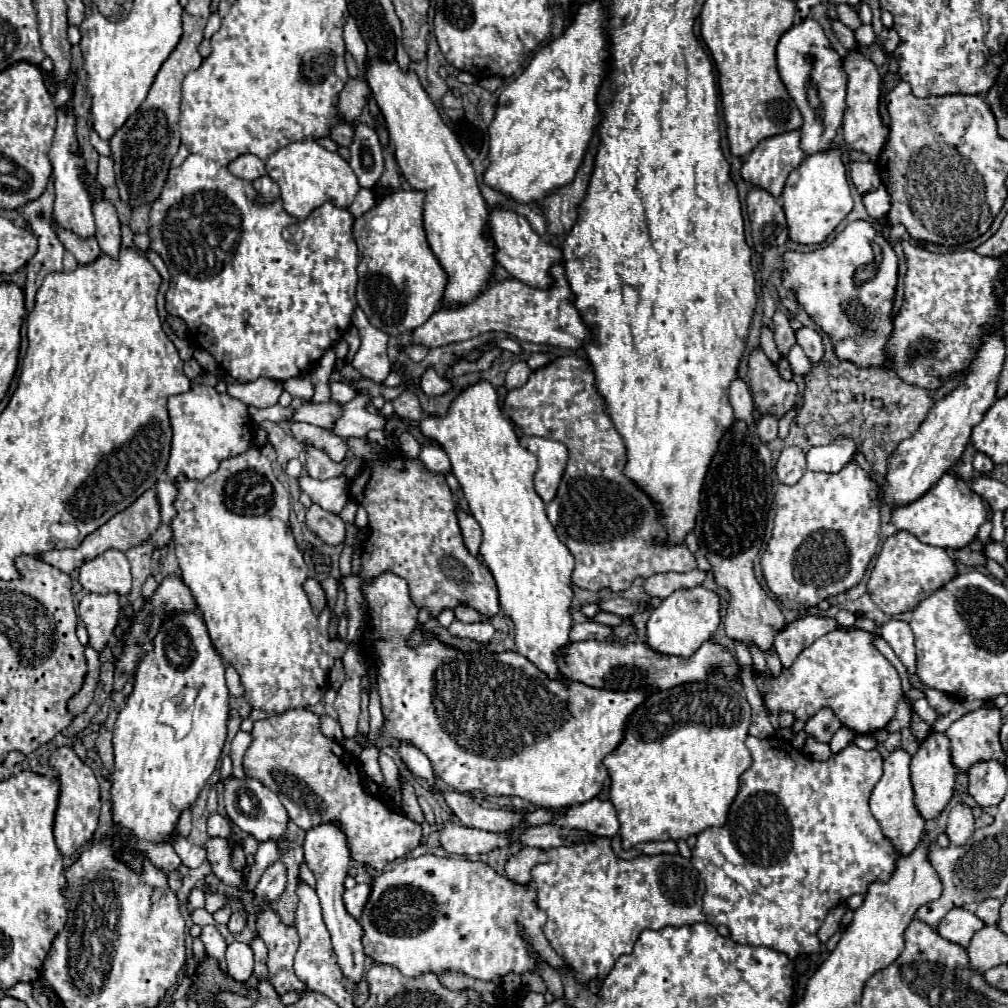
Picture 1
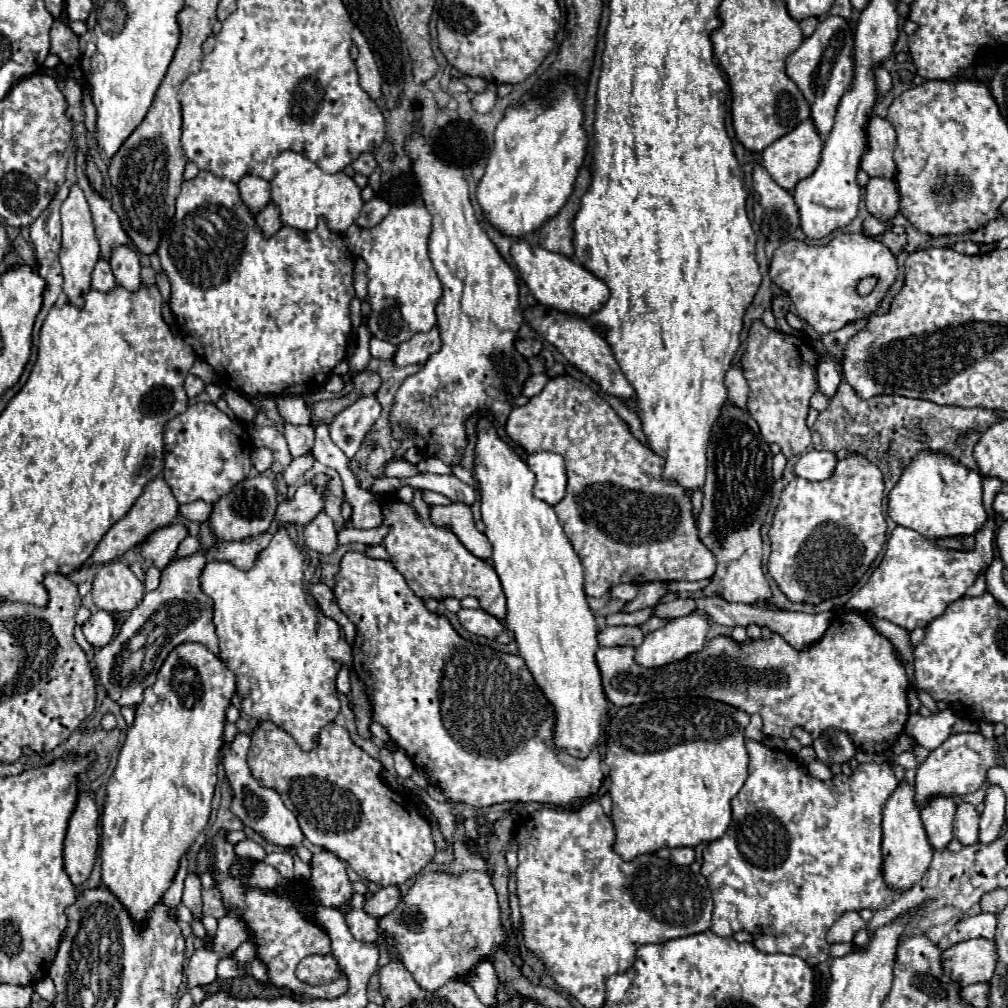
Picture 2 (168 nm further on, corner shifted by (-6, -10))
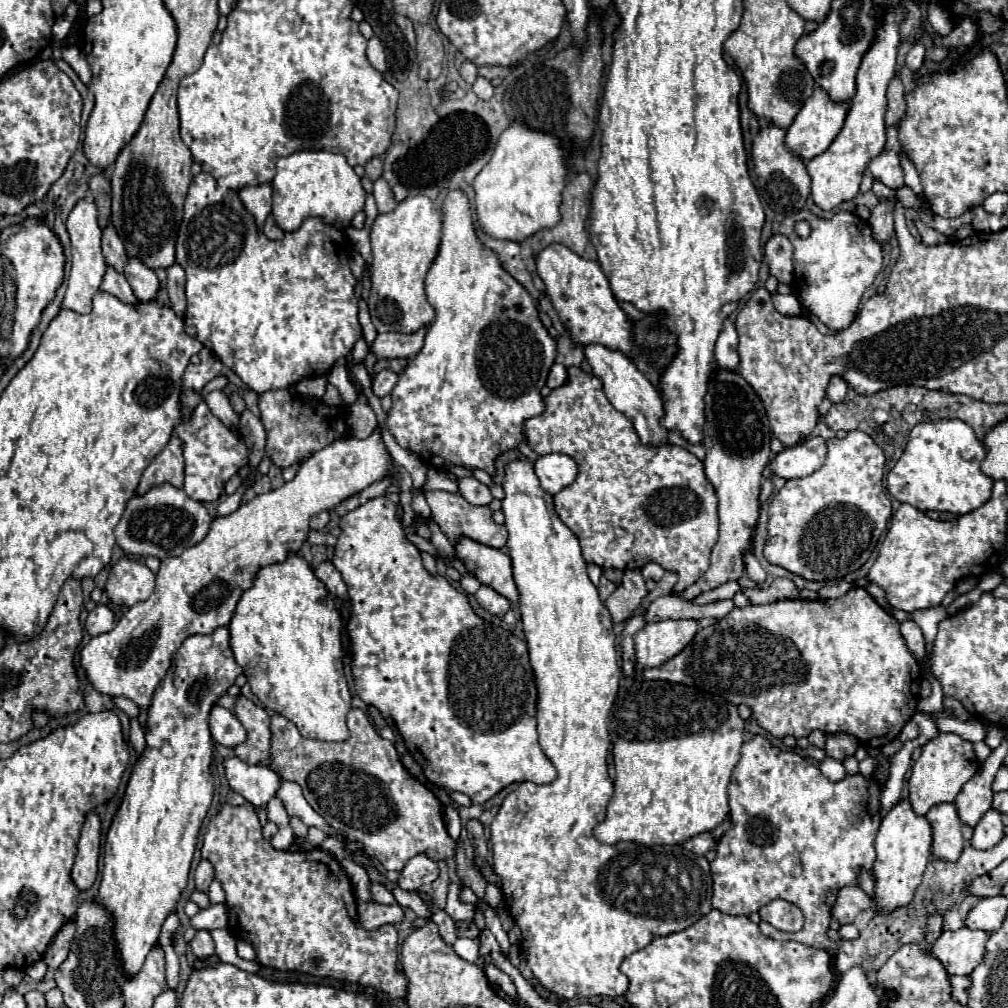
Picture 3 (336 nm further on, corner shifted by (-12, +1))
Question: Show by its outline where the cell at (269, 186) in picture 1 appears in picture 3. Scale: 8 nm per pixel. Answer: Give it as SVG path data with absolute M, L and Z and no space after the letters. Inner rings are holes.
M268 215L268 219L264 221L262 233L264 233L268 239L282 239L282 237L284 237L284 231L276 225L276 221L274 221L272 215Z

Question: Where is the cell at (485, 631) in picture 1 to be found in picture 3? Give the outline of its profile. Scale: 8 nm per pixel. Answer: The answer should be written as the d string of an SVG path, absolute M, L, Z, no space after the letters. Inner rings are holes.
M482 585L474 597L482 609L486 609L488 613L492 613L496 617L504 617L506 611L510 609L510 601L486 585Z

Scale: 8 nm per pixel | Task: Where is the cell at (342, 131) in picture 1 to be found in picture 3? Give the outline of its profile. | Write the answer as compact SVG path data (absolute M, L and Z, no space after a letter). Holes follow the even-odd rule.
M372 157L372 159L366 163L366 175L368 175L372 181L382 175L382 161L380 161L380 157Z

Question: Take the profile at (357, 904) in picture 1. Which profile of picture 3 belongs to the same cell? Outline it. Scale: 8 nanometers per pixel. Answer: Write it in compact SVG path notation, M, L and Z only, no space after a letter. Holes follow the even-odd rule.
M416 855L406 863L398 875L398 887L404 891L416 891L424 885L430 885L438 877L438 867L426 855Z

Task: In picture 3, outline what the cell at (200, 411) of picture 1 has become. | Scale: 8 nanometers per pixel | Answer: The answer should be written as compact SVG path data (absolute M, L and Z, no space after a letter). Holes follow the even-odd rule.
M204 399L174 427L174 435L182 441L186 495L196 501L218 501L224 495L224 483L242 469L242 463L248 463L248 447L244 437L234 427L228 427L214 417Z

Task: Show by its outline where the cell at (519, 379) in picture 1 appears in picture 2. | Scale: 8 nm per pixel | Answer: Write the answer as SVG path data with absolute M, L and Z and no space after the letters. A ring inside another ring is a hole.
M534 374L534 376L528 378L522 394L528 396L528 398L532 398L532 396L536 396L536 394L542 392L542 388L546 386L546 382L548 382L548 376L546 374Z

